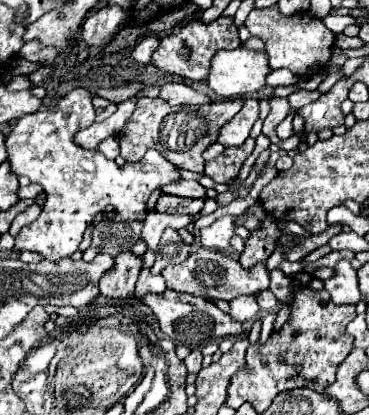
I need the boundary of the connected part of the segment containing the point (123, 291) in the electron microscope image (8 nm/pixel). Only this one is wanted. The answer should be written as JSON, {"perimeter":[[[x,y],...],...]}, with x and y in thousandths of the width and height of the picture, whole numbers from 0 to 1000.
{"perimeter":[[[352,605],[325,610],[309,624],[304,653],[293,653],[282,672],[271,672],[271,706],[304,720],[358,720],[379,643],[385,619],[363,619]]]}

